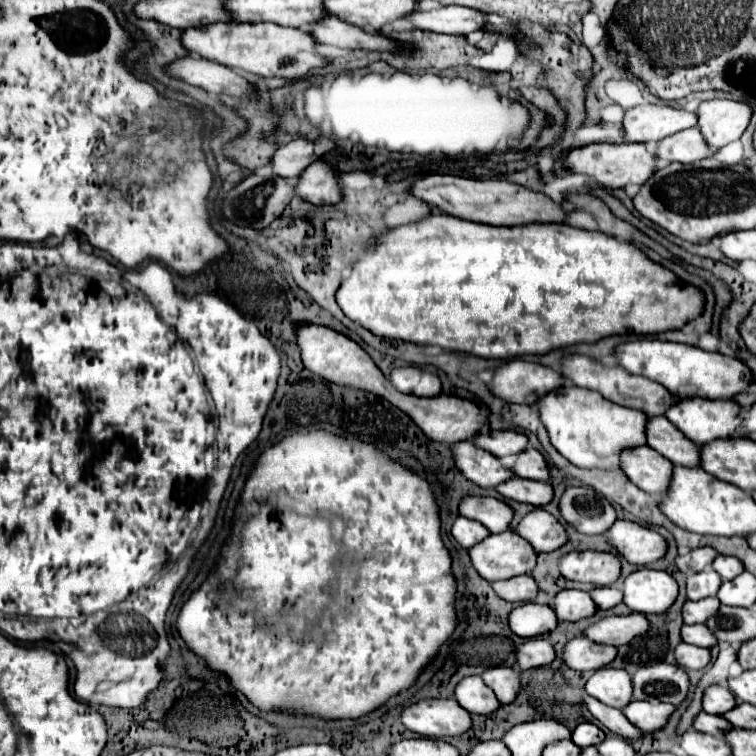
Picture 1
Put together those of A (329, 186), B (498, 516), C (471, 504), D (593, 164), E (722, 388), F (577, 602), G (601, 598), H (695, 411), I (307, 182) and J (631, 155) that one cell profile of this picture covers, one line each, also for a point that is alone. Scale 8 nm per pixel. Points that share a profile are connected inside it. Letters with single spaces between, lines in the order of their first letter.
A I
B C
D J
E
F
G
H

